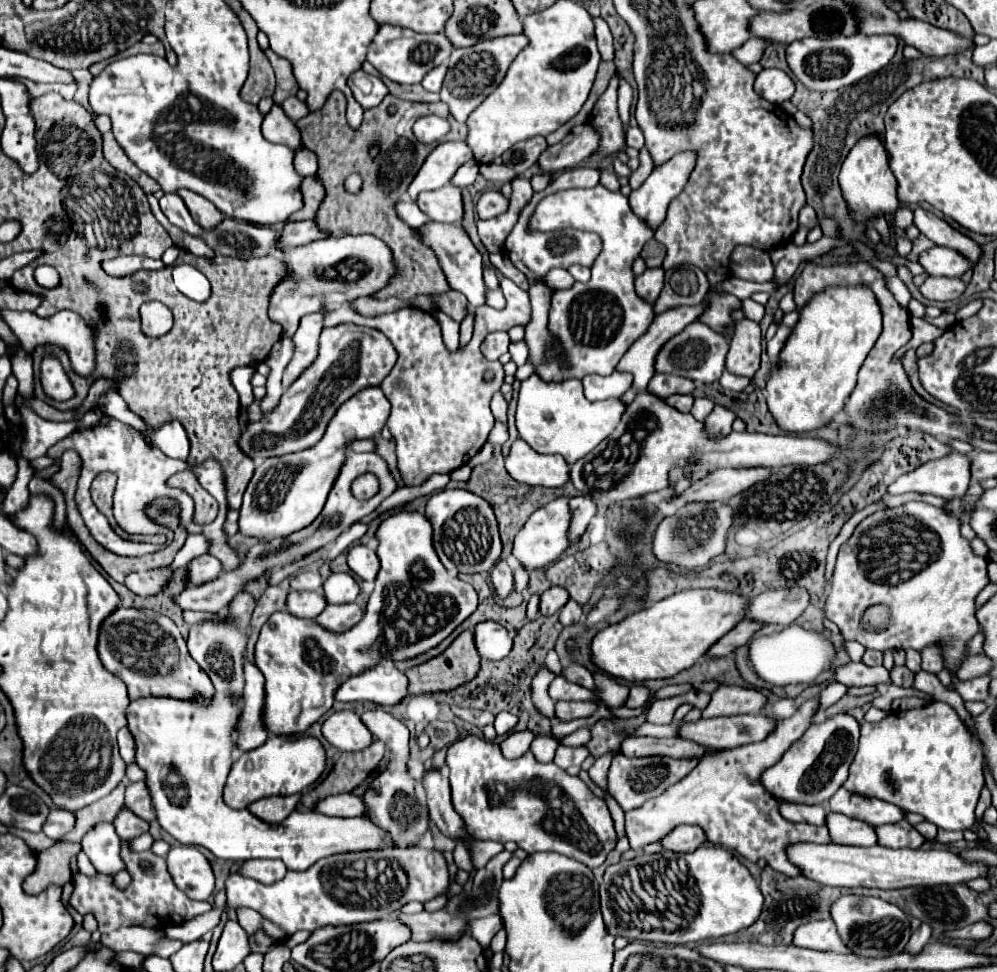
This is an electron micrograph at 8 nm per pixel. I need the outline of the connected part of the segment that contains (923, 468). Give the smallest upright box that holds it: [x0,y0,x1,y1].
[888,453,970,497]

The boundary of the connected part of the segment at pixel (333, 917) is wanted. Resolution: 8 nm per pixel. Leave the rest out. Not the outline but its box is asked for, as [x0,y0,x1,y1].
[226,847,450,935]

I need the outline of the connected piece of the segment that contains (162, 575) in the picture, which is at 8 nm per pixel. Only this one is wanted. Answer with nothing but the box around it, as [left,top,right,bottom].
[126,567,172,597]

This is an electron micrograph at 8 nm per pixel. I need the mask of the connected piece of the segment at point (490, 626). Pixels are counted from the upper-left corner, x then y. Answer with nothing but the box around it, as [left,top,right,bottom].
[476,621,512,661]

